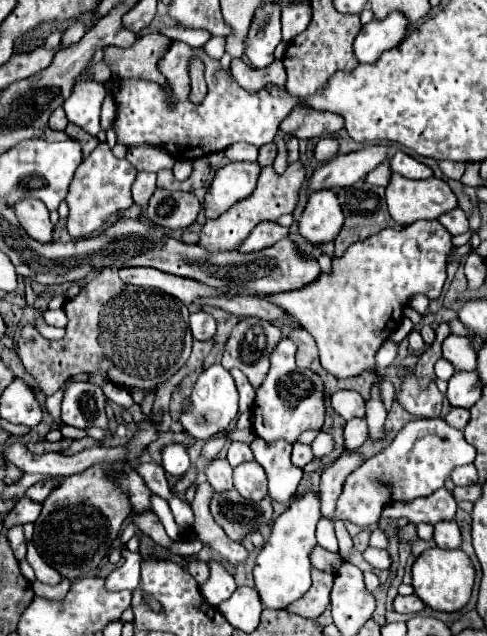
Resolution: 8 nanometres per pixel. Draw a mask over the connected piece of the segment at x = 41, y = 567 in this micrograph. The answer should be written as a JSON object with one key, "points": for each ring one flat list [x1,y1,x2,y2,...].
{"points":[[27,542,27,560,29,560,29,564,33,566,35,576,37,576,39,582,45,582,45,584,57,584,57,582,61,582,59,572,55,572,49,564,45,564,45,562,41,560,41,556,37,554,33,542]]}

